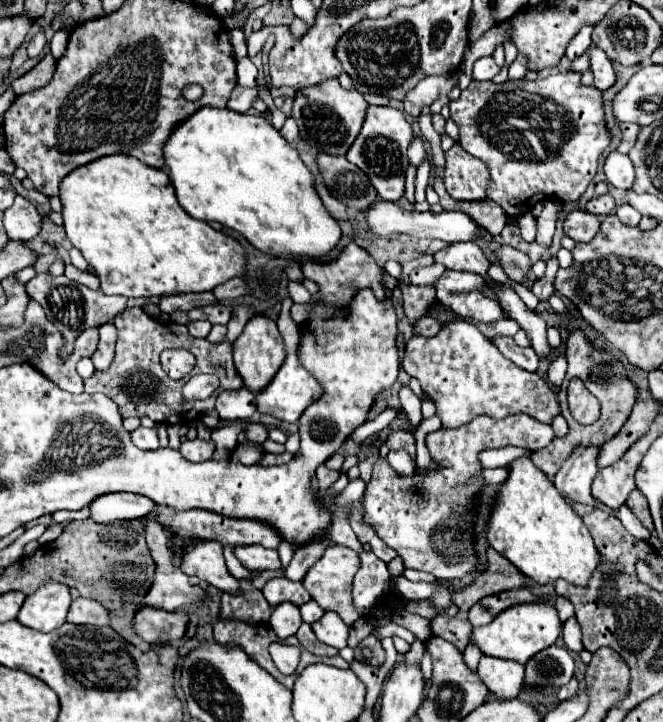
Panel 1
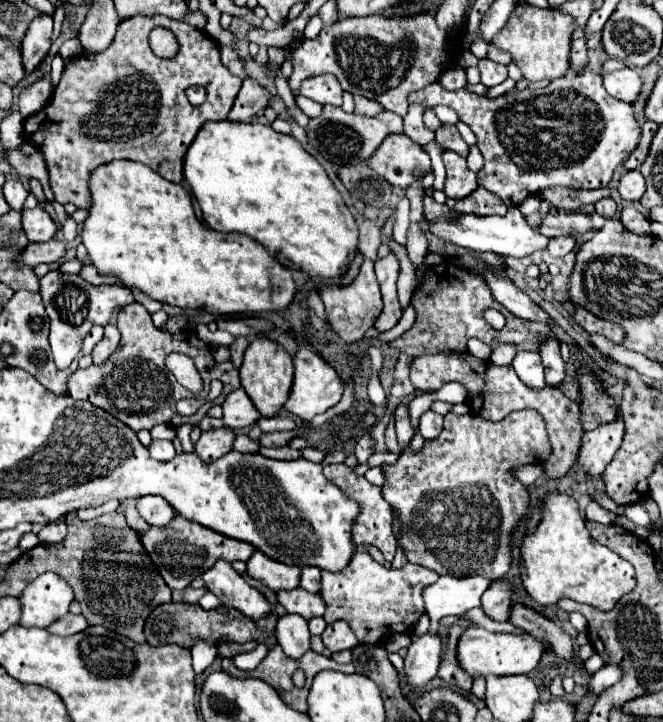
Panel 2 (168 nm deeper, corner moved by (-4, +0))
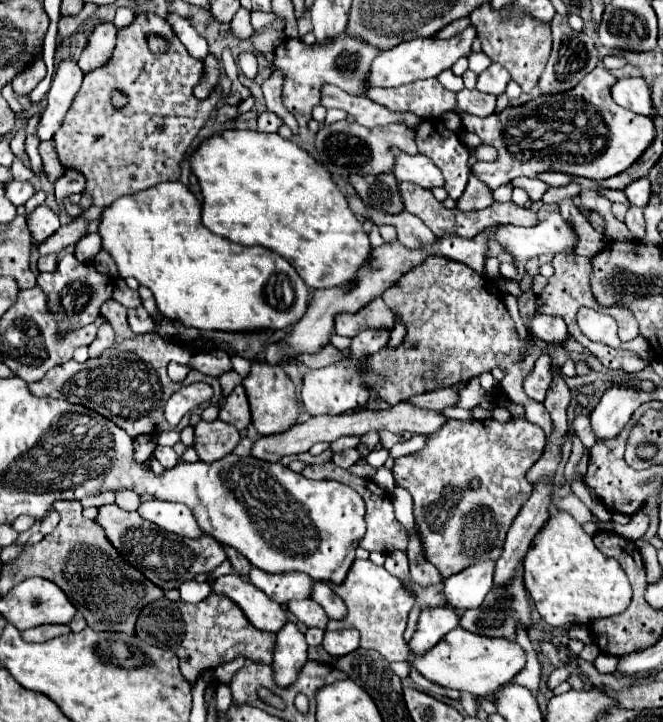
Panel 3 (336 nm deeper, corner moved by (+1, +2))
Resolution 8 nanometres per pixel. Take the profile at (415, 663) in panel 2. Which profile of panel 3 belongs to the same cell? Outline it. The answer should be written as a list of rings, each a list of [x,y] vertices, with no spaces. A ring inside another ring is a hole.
[[[435,607],[431,611],[423,611],[415,635],[409,641],[411,653],[423,655],[425,651],[433,649],[457,625],[459,625],[459,615],[449,607]]]

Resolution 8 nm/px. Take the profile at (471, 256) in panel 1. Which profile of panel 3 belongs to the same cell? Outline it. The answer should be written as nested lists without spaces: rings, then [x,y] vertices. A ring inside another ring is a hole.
[[[537,313],[529,317],[529,331],[545,343],[563,343],[569,335],[565,321],[561,317],[537,315]]]

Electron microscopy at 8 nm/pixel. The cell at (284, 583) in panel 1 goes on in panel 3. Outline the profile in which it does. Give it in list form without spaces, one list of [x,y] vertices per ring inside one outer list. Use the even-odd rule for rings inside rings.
[[[295,599],[293,603],[287,603],[289,611],[307,627],[319,627],[325,629],[327,623],[327,615],[325,611],[319,607],[319,603],[315,603],[313,599]]]

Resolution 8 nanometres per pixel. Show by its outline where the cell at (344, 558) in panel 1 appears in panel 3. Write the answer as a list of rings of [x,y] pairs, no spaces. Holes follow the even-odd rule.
[[[355,559],[343,583],[329,583],[333,593],[339,595],[347,605],[347,615],[341,621],[329,619],[327,629],[347,629],[353,627],[361,633],[361,647],[379,651],[387,661],[409,661],[411,651],[403,641],[403,631],[407,625],[407,615],[417,603],[411,587],[407,587],[399,577],[385,571],[385,567],[373,565],[369,559]]]

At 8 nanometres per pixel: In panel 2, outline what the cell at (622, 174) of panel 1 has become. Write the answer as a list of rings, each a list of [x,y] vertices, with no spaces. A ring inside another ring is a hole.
[[[628,171],[626,175],[622,175],[618,191],[620,191],[624,201],[640,201],[644,191],[646,191],[642,173],[640,171]]]

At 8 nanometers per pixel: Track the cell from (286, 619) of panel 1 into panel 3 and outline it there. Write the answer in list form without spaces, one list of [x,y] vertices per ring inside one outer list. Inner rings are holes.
[[[285,623],[281,631],[277,631],[277,645],[275,645],[275,683],[287,687],[295,681],[297,673],[307,661],[307,641],[305,635],[297,629],[295,623]]]

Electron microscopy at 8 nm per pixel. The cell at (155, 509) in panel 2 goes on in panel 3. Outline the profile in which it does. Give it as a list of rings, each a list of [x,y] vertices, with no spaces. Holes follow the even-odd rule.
[[[145,501],[139,505],[139,515],[157,527],[177,533],[181,537],[199,537],[203,531],[197,527],[197,521],[193,513],[181,505],[181,503],[169,503],[169,501]]]

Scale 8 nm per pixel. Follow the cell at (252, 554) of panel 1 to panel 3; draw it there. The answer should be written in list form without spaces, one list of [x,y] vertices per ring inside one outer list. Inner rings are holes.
[[[257,567],[251,569],[249,581],[277,603],[305,599],[311,595],[311,585],[313,585],[313,581],[307,575],[301,575],[295,571],[267,573],[267,571],[261,571]]]

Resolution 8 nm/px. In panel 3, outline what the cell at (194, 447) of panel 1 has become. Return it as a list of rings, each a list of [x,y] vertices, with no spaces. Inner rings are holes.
[[[215,419],[211,423],[199,421],[195,425],[195,445],[193,447],[201,461],[213,463],[229,455],[239,443],[239,439],[241,439],[239,431],[221,419]]]

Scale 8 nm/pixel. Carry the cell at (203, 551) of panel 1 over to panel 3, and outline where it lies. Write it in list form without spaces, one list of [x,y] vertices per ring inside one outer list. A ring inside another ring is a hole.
[[[235,573],[213,579],[211,589],[213,589],[213,593],[225,595],[231,601],[235,601],[241,607],[241,611],[245,613],[245,617],[251,621],[251,625],[255,625],[261,631],[275,633],[287,621],[279,603],[269,599],[253,583],[241,579]]]

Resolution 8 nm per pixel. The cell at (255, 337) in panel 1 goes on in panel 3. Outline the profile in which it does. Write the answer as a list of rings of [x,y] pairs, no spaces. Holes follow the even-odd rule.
[[[251,361],[251,371],[247,377],[243,377],[243,387],[251,405],[251,417],[253,425],[259,431],[259,435],[273,435],[283,433],[291,425],[297,423],[299,415],[299,401],[295,397],[295,385],[283,371],[283,367],[273,367],[267,361]]]

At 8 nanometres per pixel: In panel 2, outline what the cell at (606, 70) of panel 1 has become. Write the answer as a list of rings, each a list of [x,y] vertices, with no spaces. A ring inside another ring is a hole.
[[[624,67],[620,71],[604,75],[604,87],[612,97],[616,97],[624,103],[636,103],[640,91],[642,91],[642,79],[636,69]]]

